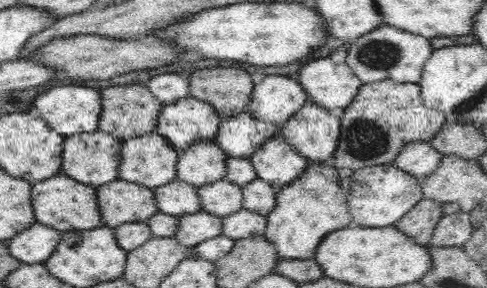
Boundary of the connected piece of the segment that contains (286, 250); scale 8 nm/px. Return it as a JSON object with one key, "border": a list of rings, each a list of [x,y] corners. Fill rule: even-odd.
{"border":[[[308,164],[294,181],[277,192],[276,204],[265,217],[267,227],[264,236],[274,244],[279,257],[312,259],[319,242],[328,232],[351,225],[352,215],[338,169],[335,166]]]}

